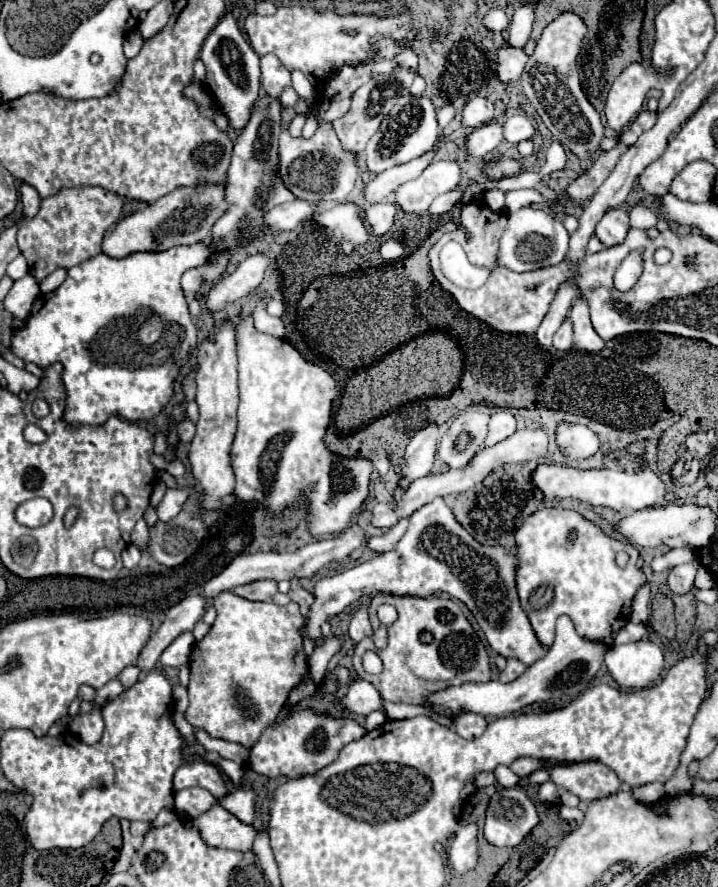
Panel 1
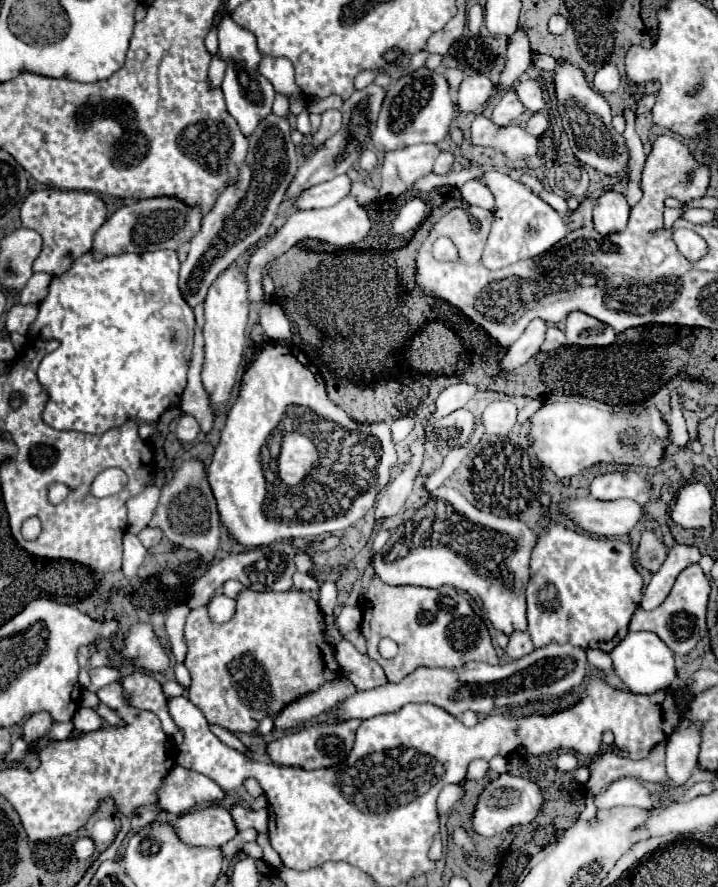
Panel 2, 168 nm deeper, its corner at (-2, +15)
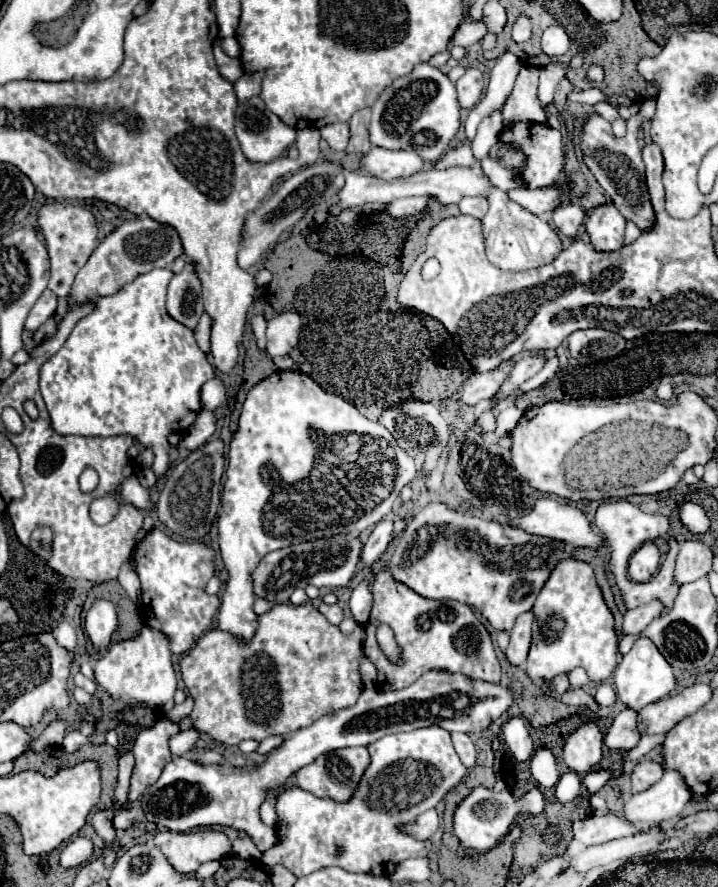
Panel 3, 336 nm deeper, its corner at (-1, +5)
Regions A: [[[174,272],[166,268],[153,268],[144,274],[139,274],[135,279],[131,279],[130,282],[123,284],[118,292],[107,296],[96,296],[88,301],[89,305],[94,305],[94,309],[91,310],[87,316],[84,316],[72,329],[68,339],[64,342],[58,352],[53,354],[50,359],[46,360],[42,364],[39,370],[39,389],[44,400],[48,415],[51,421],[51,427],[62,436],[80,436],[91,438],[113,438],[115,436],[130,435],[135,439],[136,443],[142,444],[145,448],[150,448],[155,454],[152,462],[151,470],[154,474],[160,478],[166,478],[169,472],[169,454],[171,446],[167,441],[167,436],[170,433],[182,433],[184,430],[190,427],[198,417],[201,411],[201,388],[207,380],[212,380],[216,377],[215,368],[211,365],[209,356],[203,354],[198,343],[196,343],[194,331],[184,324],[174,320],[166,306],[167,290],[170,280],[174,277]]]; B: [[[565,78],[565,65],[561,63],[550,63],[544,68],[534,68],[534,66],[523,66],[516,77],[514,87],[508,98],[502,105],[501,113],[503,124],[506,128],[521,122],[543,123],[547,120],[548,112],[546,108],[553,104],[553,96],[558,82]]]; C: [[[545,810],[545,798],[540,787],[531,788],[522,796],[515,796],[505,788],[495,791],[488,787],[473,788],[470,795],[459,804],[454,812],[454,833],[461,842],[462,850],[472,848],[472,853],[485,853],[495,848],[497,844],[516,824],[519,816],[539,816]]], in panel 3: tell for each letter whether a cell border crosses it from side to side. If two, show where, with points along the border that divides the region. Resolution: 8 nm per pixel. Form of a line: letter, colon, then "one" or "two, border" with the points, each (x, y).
A: one
B: two, border (539, 68), (536, 98), (545, 109)
C: one

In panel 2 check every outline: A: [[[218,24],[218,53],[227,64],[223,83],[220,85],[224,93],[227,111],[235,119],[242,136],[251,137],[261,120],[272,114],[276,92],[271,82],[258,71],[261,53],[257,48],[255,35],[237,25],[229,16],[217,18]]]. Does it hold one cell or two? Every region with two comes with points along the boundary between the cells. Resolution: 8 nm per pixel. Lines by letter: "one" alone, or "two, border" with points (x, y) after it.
A: one

